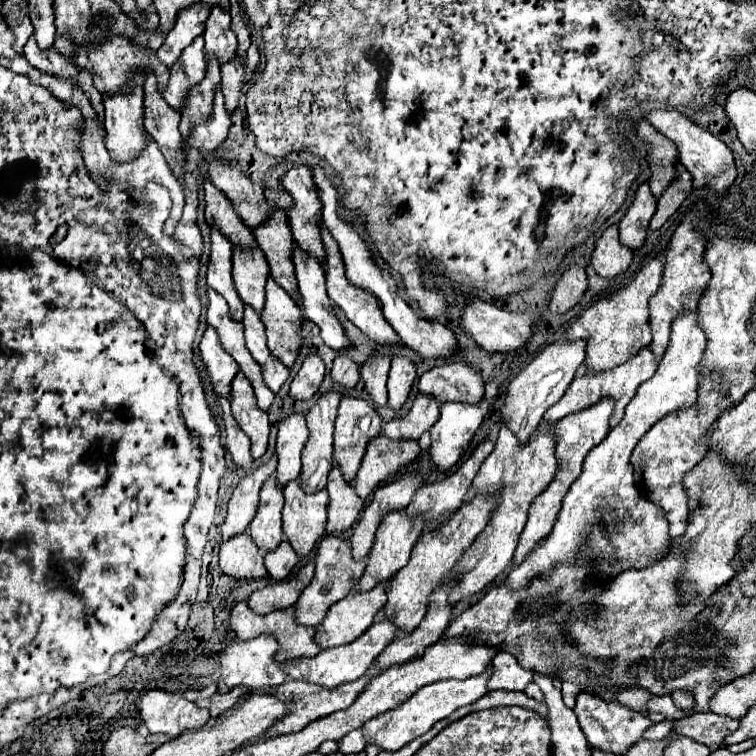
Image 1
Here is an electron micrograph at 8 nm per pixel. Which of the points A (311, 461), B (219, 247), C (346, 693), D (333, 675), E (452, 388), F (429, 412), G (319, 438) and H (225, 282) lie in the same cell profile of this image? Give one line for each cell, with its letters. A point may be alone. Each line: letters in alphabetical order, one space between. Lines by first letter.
A G
B H
C
D
E
F

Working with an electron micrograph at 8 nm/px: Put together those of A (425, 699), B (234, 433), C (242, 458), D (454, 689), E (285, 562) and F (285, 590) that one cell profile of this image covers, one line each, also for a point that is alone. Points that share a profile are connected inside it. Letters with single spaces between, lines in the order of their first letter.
A D
B C
E
F

